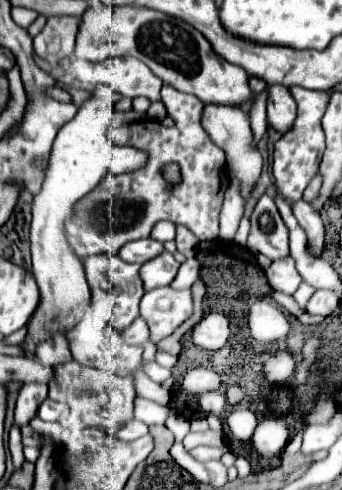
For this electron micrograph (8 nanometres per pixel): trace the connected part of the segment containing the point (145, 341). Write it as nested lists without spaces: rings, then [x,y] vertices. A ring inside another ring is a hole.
[[[138,317],[123,333],[128,344],[143,347],[143,362],[155,359],[155,344],[150,341],[150,332],[142,317]]]

